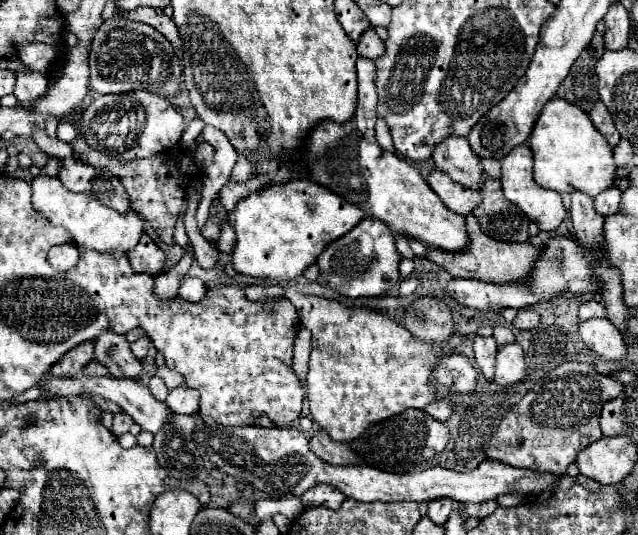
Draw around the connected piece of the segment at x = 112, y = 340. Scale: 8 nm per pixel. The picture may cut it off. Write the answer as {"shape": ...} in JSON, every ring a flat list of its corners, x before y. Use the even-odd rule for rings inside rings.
{"shape":[[102,330,96,338,94,358,104,364,112,376,138,378,142,374,140,360,132,354,128,340,114,330]]}

